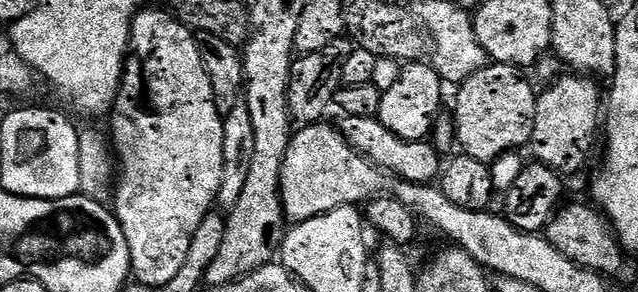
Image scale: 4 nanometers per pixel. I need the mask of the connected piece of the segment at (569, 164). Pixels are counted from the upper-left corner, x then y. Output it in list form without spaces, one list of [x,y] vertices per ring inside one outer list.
[[[568,71],[537,96],[530,150],[539,164],[567,175],[578,172],[587,163],[596,145],[596,132],[602,129],[602,93],[600,97],[600,85],[596,81],[599,80],[595,76]]]

